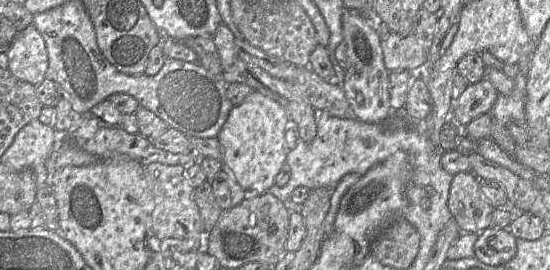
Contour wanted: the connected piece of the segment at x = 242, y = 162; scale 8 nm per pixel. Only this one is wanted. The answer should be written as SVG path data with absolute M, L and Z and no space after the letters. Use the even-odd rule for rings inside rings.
M253 90L238 105L234 106L220 130L217 138L222 147L222 163L244 190L254 190L258 194L267 192L274 184L275 178L287 161L285 132L289 117L287 111L275 100L259 91Z

